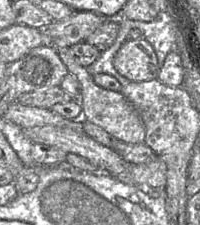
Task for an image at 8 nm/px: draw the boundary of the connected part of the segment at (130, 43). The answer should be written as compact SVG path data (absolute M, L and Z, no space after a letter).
M145 39L126 40L114 55L113 65L132 82L157 79L160 71L155 50Z

